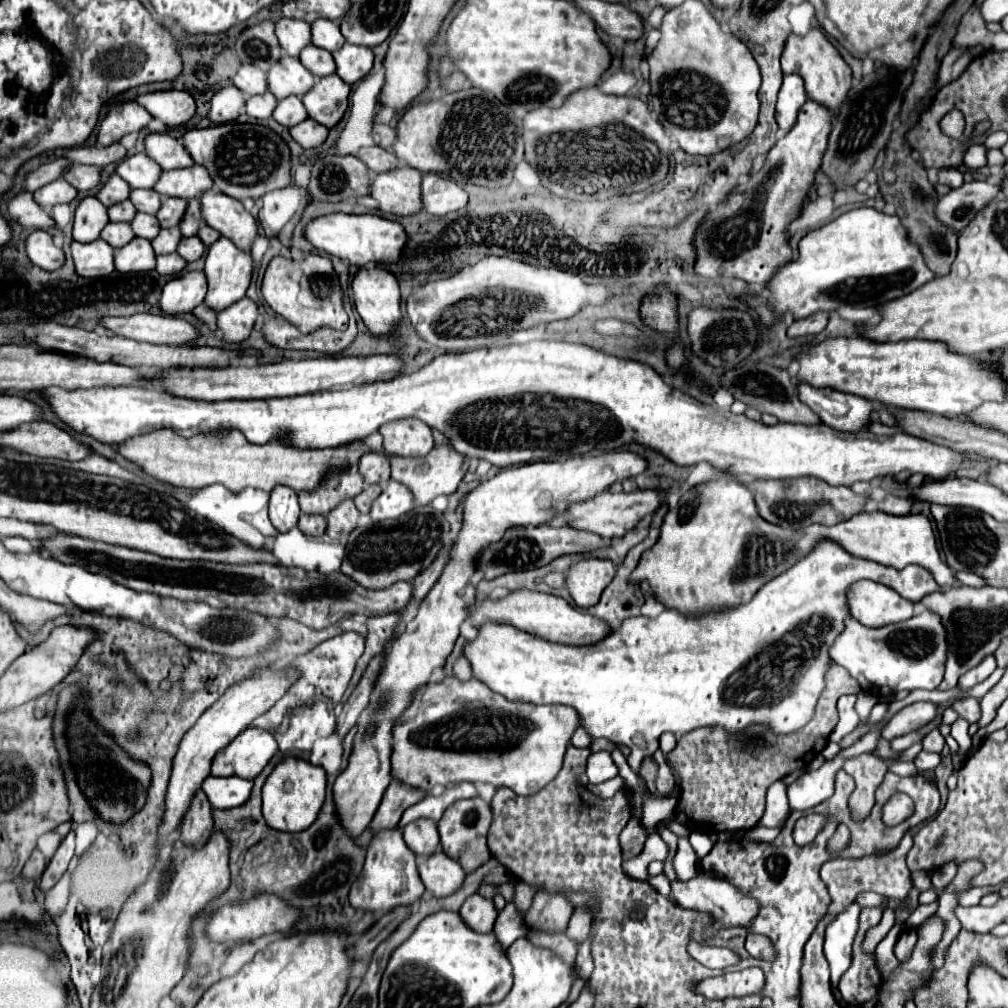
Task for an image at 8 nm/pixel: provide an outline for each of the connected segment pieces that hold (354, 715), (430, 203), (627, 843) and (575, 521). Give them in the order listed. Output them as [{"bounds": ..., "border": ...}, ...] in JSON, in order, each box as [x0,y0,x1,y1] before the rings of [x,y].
[{"bounds":[336,654,384,740],"border":[[[384,654],[376,656],[370,662],[364,678],[354,688],[352,696],[348,698],[348,702],[342,706],[342,712],[338,714],[338,720],[336,720],[336,736],[338,736],[338,740],[344,740],[344,736],[348,734],[348,730],[358,722],[358,716],[362,714],[362,710],[368,706],[370,692],[372,692],[372,684],[374,684],[374,678],[376,678],[378,670],[380,670],[380,664],[382,664],[382,656]]]},{"bounds":[422,172,468,216],"border":[[[436,172],[422,176],[422,210],[432,216],[444,216],[462,210],[468,202],[466,192],[452,180]]]},{"bounds":[620,818,646,860],"border":[[[630,818],[630,822],[626,824],[626,828],[622,830],[620,834],[620,846],[622,846],[622,858],[624,860],[632,860],[636,858],[642,848],[644,848],[644,842],[646,842],[646,828],[636,820],[636,818]]]},{"bounds":[566,490,662,540],"border":[[[636,490],[630,494],[612,494],[612,492],[602,492],[598,496],[592,496],[590,500],[578,502],[578,504],[570,504],[570,508],[566,510],[572,520],[568,522],[572,528],[584,530],[584,532],[594,532],[598,536],[602,536],[604,540],[614,538],[614,536],[622,536],[628,530],[636,528],[636,524],[650,512],[654,512],[658,506],[662,504],[662,494],[654,492],[654,490]]]}]

